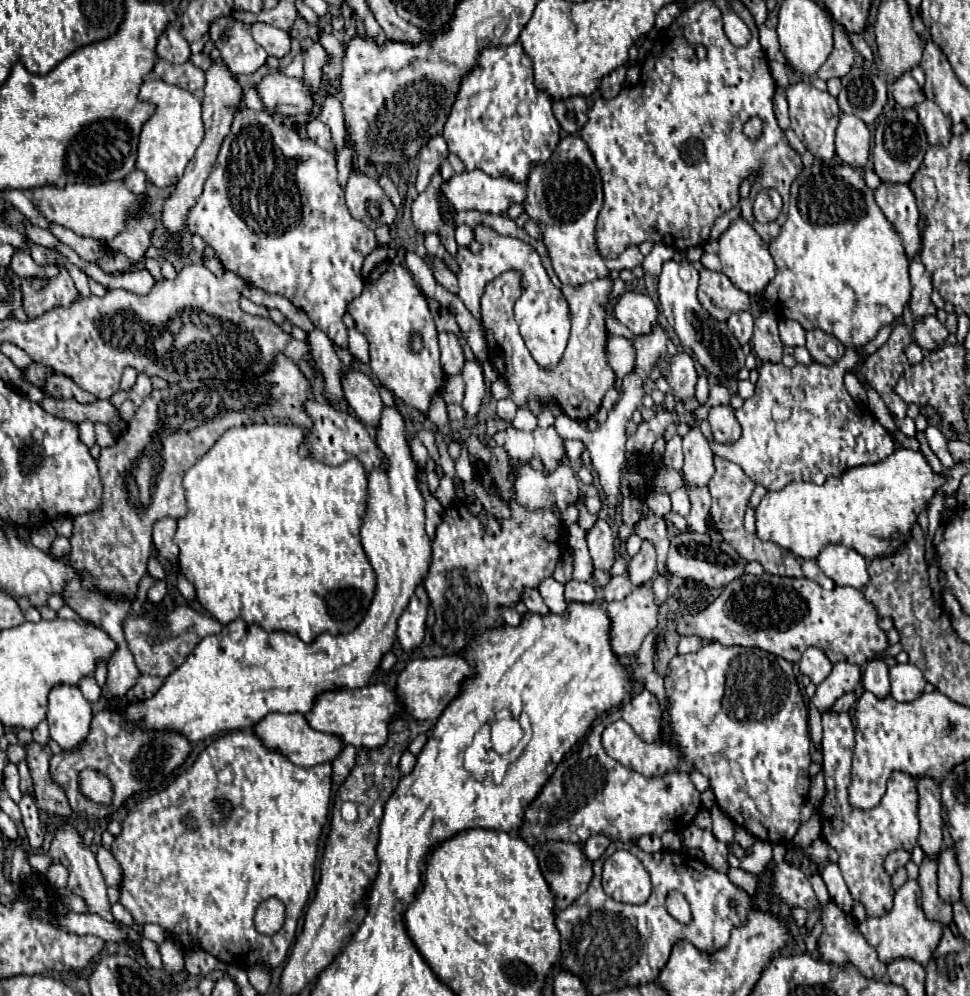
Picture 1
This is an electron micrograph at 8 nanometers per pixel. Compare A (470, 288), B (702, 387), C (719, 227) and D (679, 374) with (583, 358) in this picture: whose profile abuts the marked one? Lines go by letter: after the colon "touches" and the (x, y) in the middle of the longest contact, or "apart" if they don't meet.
A: touches (521, 294)
B: apart
C: apart
D: apart

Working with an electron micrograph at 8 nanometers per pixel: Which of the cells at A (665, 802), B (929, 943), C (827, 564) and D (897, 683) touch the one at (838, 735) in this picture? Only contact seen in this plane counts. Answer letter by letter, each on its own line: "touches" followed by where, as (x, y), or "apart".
A: apart
B: touches (886, 911)
C: apart
D: apart

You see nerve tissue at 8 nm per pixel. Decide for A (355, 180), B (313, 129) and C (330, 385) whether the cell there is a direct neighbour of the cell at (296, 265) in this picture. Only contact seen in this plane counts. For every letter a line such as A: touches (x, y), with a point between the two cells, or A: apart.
A: touches (351, 214)
B: touches (317, 143)
C: touches (327, 335)

